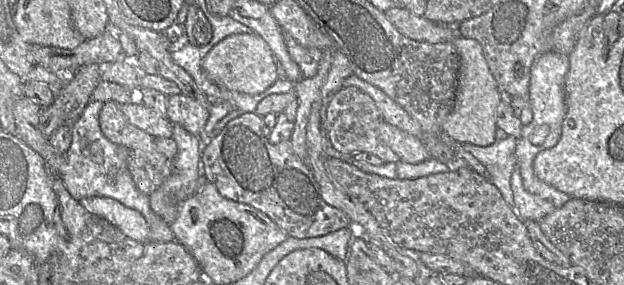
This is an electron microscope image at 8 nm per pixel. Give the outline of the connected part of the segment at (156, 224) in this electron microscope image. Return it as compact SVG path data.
M90 101L72 126L72 142L65 153L67 164L58 176L77 201L88 197L108 197L140 212L149 226L148 242L175 241L171 224L165 222L152 210L150 197L138 190L131 177L127 168L130 150L109 141L104 136L99 124L99 114L104 104L100 101Z

